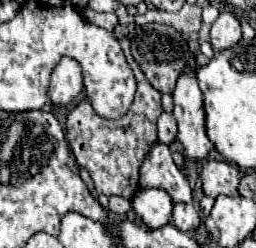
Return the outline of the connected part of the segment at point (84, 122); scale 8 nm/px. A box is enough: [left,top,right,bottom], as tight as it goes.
[66,37,162,201]

